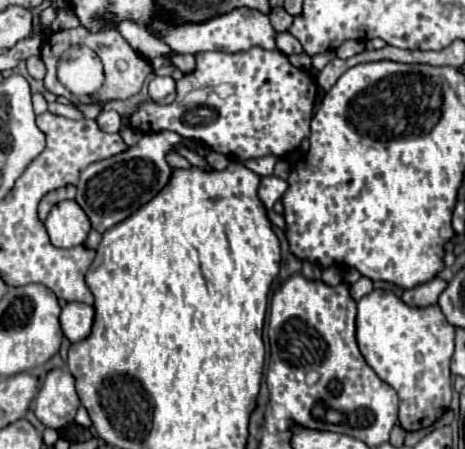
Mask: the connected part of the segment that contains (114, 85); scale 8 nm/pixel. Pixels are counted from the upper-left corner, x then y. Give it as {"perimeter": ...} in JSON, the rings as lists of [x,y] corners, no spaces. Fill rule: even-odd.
{"perimeter":[[[79,26],[77,28],[54,32],[54,34],[50,34],[48,38],[44,39],[41,48],[41,58],[44,64],[46,64],[44,86],[48,91],[54,93],[55,87],[59,85],[57,66],[62,54],[70,47],[81,44],[86,44],[88,48],[92,48],[92,50],[100,56],[100,60],[102,60],[102,64],[104,64],[106,80],[104,80],[102,90],[100,90],[100,94],[98,94],[98,100],[102,100],[102,102],[106,102],[106,100],[126,100],[126,98],[138,94],[140,88],[142,88],[142,84],[144,84],[144,80],[146,80],[146,76],[152,72],[150,64],[148,64],[140,54],[136,54],[136,52],[128,46],[128,42],[126,42],[116,30],[90,32],[88,28]]]}

